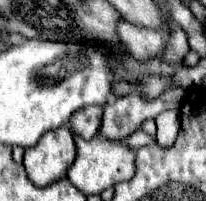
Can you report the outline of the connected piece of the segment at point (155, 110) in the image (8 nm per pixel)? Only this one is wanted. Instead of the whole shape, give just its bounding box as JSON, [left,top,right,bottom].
[101,86,185,140]

